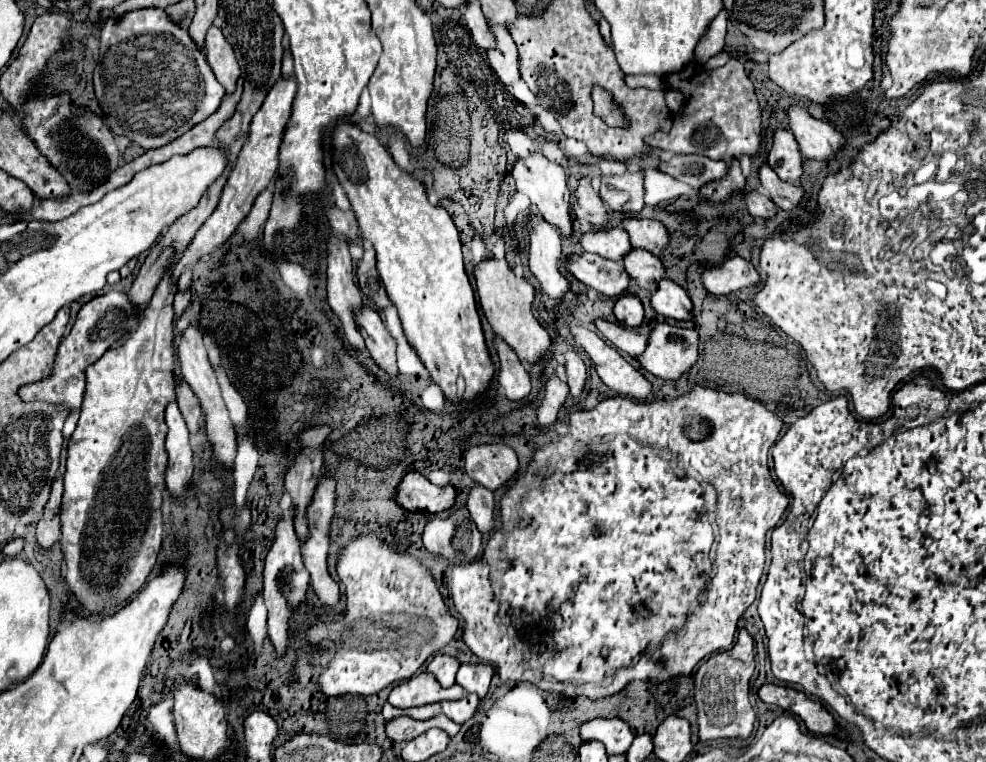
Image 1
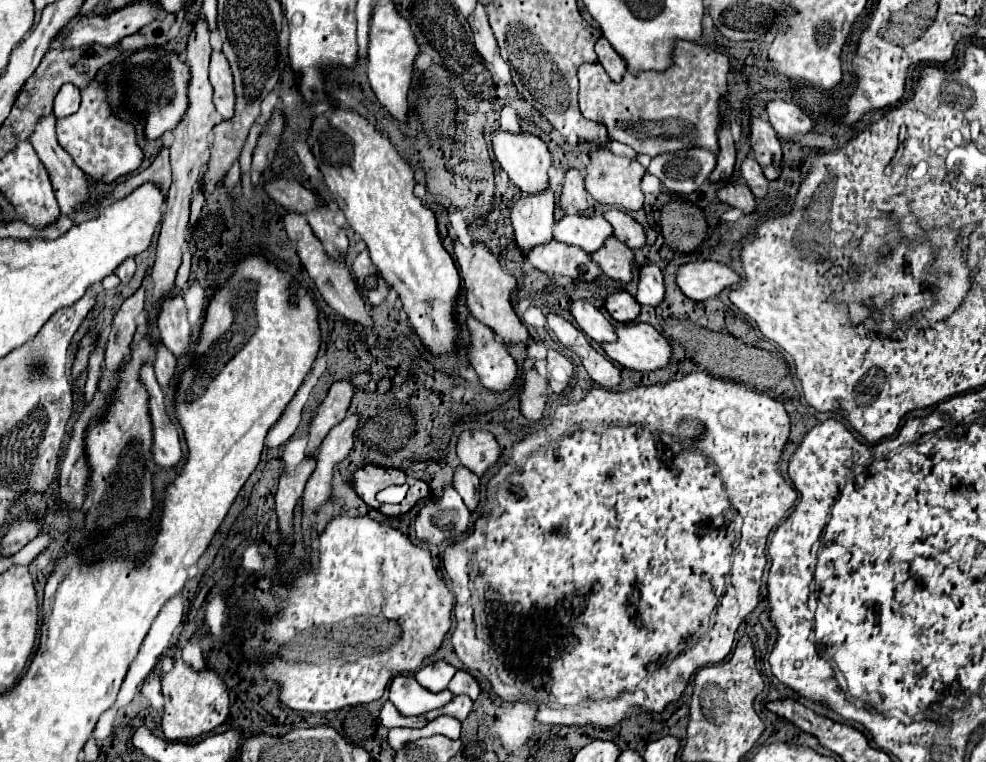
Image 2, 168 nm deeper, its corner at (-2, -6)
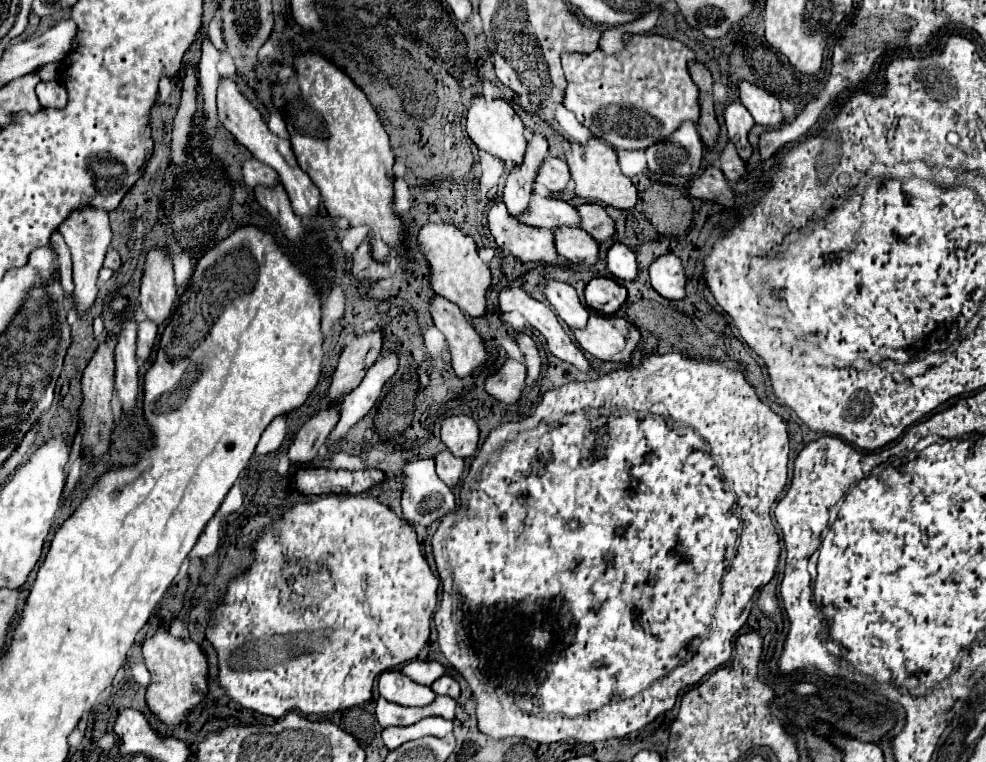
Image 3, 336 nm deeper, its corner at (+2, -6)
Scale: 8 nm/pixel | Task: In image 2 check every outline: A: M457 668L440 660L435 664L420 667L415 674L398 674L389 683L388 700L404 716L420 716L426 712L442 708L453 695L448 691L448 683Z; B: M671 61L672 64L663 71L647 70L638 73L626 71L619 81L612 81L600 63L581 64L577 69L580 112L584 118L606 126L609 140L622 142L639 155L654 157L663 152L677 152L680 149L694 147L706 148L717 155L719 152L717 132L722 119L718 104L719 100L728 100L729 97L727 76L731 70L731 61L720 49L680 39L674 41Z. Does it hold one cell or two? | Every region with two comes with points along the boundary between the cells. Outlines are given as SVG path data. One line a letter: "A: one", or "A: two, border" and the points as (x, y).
A: two, border (413, 675), (429, 691), (435, 692), (446, 689)
B: one

